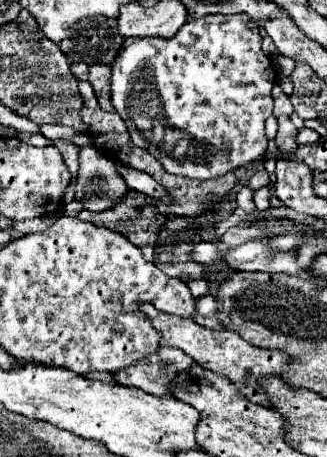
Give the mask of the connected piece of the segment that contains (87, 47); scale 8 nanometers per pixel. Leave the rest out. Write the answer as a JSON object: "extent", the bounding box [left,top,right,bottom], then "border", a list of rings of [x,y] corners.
{"extent":[59,16,121,64],"border":[[[105,16],[81,18],[73,26],[73,36],[59,42],[59,50],[69,62],[85,64],[113,64],[113,58],[121,50],[121,34],[117,34],[117,22]]]}

